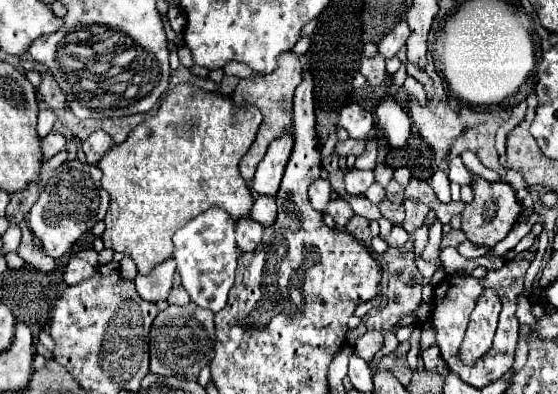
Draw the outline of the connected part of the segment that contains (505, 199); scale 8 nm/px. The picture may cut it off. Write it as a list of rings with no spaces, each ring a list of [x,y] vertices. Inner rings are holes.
[[[476,178],[472,190],[474,190],[474,202],[466,204],[466,210],[462,212],[462,232],[466,234],[466,240],[470,240],[474,246],[492,248],[500,240],[504,240],[510,228],[518,222],[522,204],[516,198],[514,188],[508,186],[506,182],[486,182],[484,178]]]

